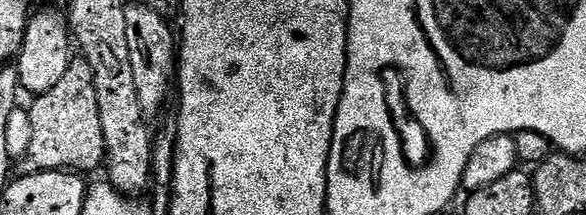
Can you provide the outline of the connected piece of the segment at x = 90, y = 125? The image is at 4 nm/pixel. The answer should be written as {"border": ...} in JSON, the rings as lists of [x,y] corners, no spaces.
{"border":[[[78,56],[71,61],[68,72],[57,82],[56,88],[37,95],[29,103],[32,120],[32,144],[20,159],[21,173],[41,174],[48,170],[83,172],[94,170],[106,161],[106,145],[100,126],[100,104],[96,100],[94,73],[85,58]]]}

